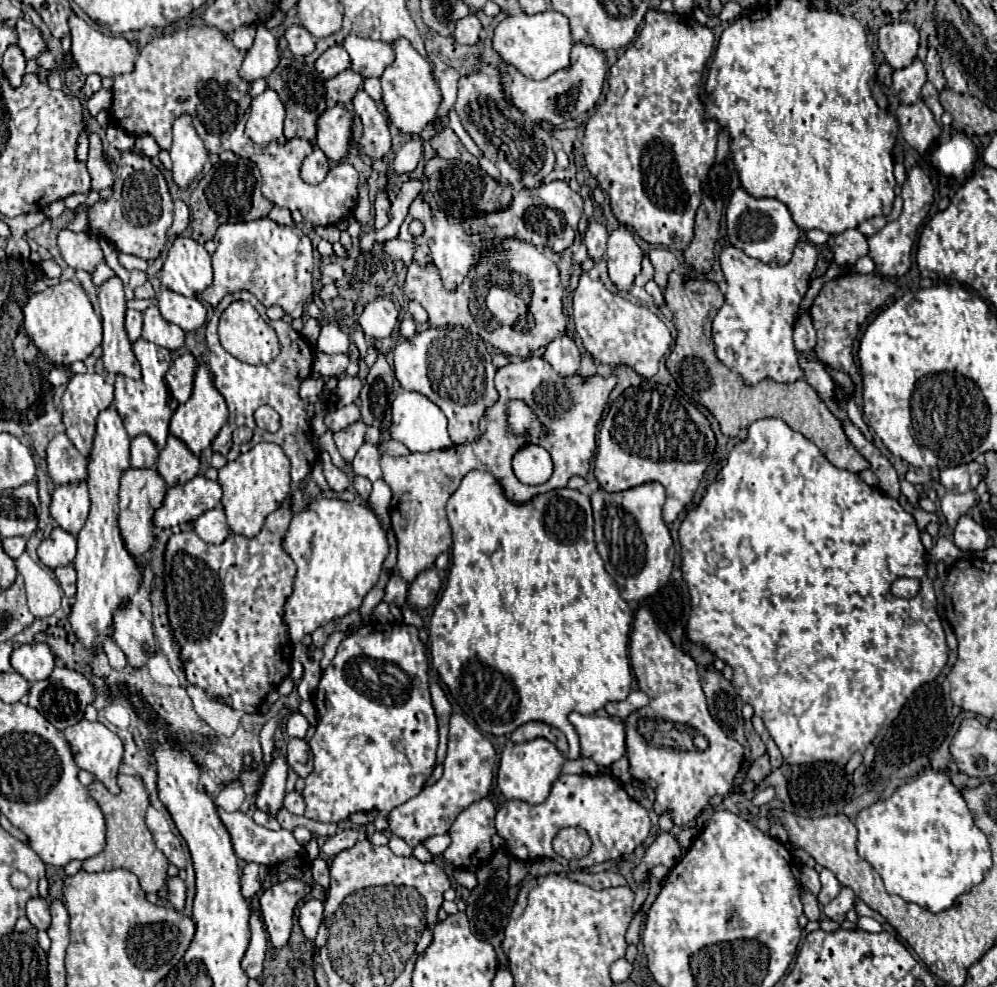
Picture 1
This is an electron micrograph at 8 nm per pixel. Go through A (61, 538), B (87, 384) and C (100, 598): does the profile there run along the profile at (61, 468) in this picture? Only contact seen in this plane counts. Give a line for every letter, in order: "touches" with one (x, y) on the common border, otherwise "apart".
A: apart
B: touches (75, 446)
C: touches (87, 469)

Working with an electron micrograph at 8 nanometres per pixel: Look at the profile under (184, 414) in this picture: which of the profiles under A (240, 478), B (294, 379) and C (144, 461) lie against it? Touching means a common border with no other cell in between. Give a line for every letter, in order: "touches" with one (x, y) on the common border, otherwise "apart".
A: apart
B: touches (223, 398)
C: apart

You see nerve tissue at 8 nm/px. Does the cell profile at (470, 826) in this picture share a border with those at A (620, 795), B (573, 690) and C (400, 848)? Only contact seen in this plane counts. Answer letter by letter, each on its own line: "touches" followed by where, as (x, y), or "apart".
A: touches (494, 821)
B: apart
C: apart

